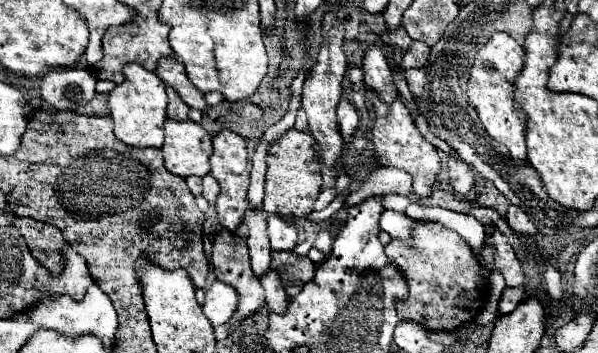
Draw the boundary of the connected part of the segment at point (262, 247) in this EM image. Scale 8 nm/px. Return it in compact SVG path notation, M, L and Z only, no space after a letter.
M247 210L245 224L249 226L247 246L249 246L251 266L253 266L255 276L263 278L263 274L269 270L269 260L271 260L271 246L265 232L265 216L261 212Z

